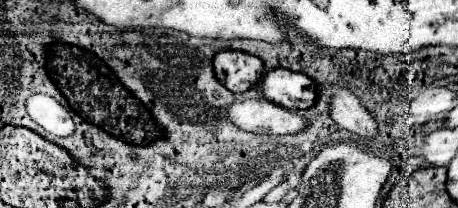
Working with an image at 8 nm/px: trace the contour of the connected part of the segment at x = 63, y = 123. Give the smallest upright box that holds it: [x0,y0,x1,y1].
[26,95,76,137]

